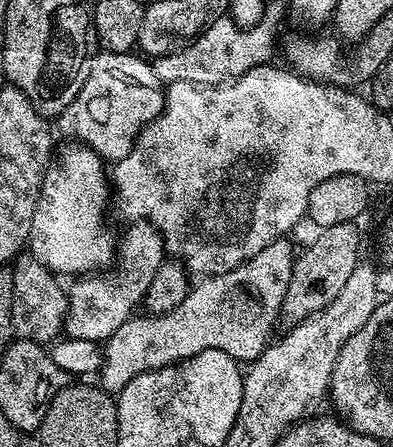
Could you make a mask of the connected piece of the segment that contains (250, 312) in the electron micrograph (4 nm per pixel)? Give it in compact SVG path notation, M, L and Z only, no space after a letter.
M288 239L272 241L265 249L258 251L249 261L229 273L218 273L205 276L189 288L187 295L177 306L165 313L155 315L133 315L122 323L102 345L98 385L111 395L119 395L126 383L148 369L161 369L185 361L188 357L198 355L207 349L226 351L237 363L257 361L273 340L272 328L276 325L276 317L281 316L280 308L286 295L286 287L290 283L294 252Z

